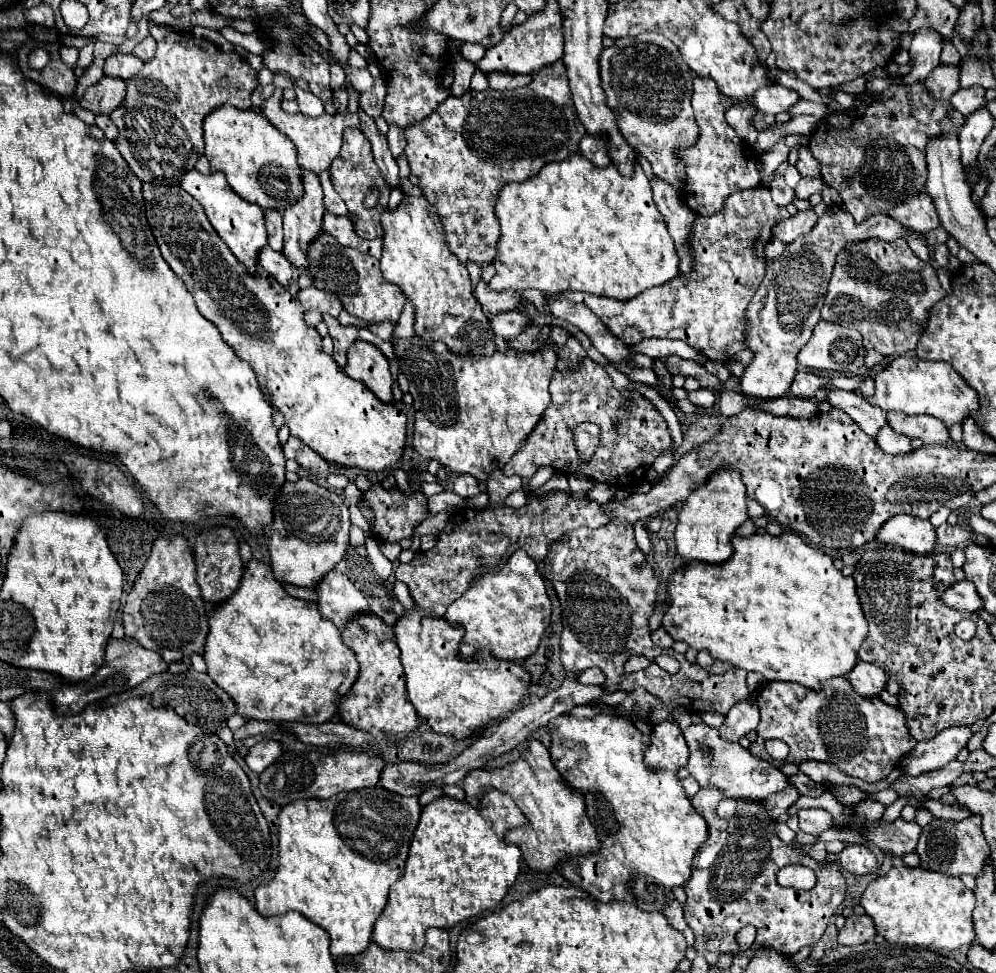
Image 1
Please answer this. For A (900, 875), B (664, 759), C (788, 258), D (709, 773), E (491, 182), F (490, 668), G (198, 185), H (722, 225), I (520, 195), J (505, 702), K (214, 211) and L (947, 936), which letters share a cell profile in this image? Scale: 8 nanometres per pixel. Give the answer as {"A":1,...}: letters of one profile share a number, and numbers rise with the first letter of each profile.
{"A":1,"B":2,"C":3,"D":4,"E":5,"F":6,"G":7,"H":8,"I":9,"J":6,"K":7,"L":1}

